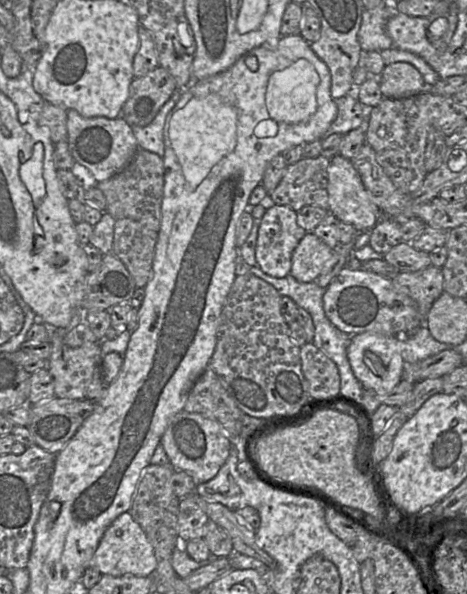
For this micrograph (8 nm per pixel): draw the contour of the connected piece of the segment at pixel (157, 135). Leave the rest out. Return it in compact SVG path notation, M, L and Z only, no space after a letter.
M178 90L160 109L154 120L144 127L131 126L134 136L140 149L156 153L158 156L164 156L164 135L163 129L169 112L176 106L181 96L181 90Z

